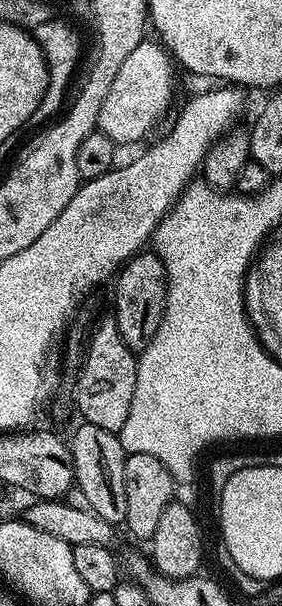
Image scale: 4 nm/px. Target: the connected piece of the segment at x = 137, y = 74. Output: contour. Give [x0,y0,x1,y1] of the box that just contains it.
[98,40,175,144]

